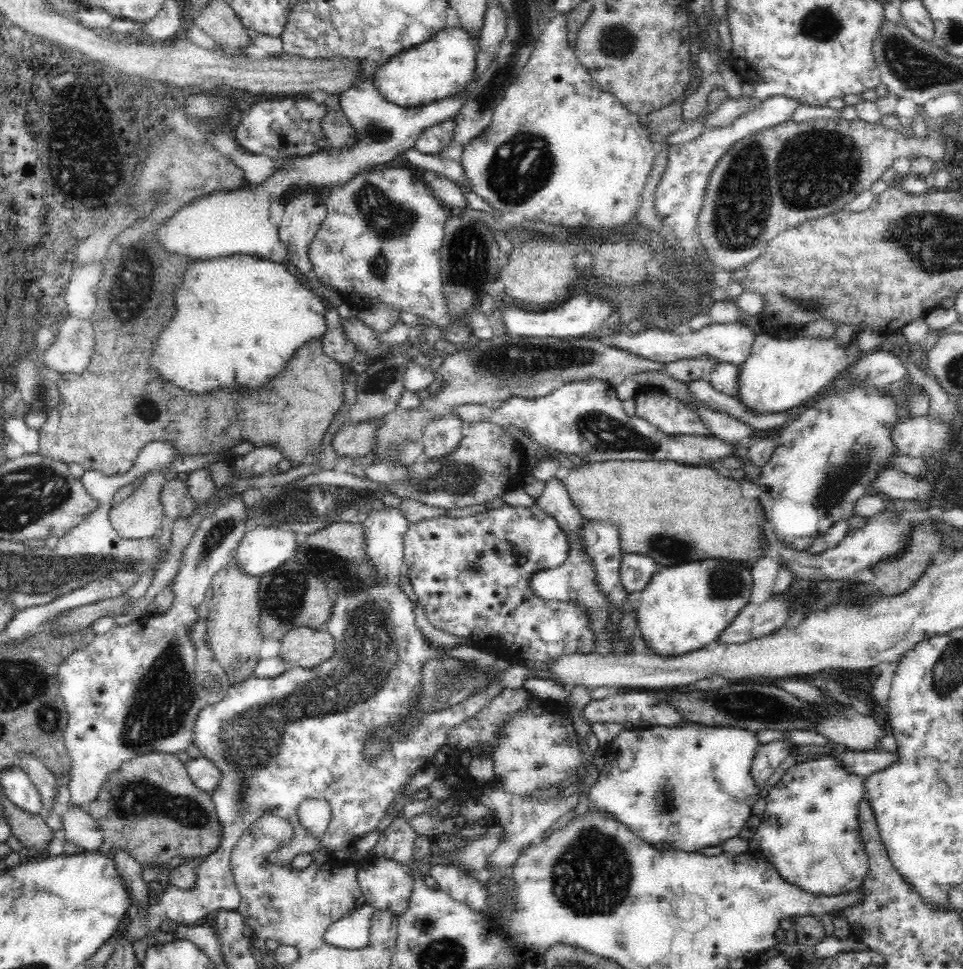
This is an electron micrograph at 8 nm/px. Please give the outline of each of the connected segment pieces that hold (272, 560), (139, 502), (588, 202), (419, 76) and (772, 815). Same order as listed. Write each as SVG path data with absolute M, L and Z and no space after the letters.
M260 525L247 530L237 544L233 558L240 570L261 577L294 558L297 544L293 530Z
M150 471L132 486L130 496L122 502L112 505L109 512L109 521L120 538L137 542L140 539L150 539L156 534L162 533L161 522L164 520L164 511L160 504L160 497L165 482L166 480L161 472Z
M556 16L556 18L552 18L548 24L546 24L546 30L541 29L540 38L536 41L535 49L532 51L530 55L529 61L526 63L526 66L520 71L520 74L517 74L516 80L512 82L510 86L505 90L504 96L499 103L497 103L496 108L494 109L490 124L488 124L487 128L483 130L482 133L479 134L478 137L472 139L467 144L463 146L463 153L461 154L462 160L462 169L466 172L466 179L470 181L470 189L474 191L474 193L478 194L484 202L487 202L492 208L494 208L495 212L500 211L508 211L508 212L520 212L526 220L540 220L540 222L548 222L548 224L562 224L562 226L572 226L572 228L576 228L576 226L590 226L590 228L596 228L596 230L602 230L602 228L620 228L620 226L624 226L626 222L630 222L634 216L638 215L638 196L641 196L642 186L646 184L646 176L649 175L649 172L652 170L652 160L654 160L654 144L650 144L650 137L648 137L648 132L646 132L646 128L642 128L643 122L638 122L639 115L634 114L612 94L608 91L604 91L601 89L601 86L597 84L596 81L588 74L584 65L577 59L577 56L574 56L575 51L573 48L568 48L568 40L566 39L566 34L568 34L568 30L566 30L566 20L562 18L562 16Z
M444 28L431 39L392 56L376 70L373 85L380 96L401 107L418 107L463 93L475 80L476 50L464 29Z
M822 755L819 757L807 759L801 763L795 763L791 766L785 774L776 782L775 786L769 790L768 795L765 796L766 806L765 813L760 816L759 827L754 830L753 839L756 840L759 846L759 854L772 866L776 867L778 874L786 881L800 887L802 890L808 891L810 894L820 896L836 896L838 894L848 894L852 890L860 889L864 877L867 876L869 869L868 857L865 853L865 844L860 834L860 823L858 823L858 804L864 800L865 789L864 780L866 777L850 774L834 755Z

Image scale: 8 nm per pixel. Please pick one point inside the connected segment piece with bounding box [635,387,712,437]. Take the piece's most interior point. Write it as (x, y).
(670, 415)

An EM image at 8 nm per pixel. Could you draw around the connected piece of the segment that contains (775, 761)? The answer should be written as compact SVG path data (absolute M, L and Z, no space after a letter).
M789 739L772 740L766 744L759 744L751 764L751 775L754 776L759 792L766 787L774 770L780 766L783 760L788 758L788 754L792 752L793 748L794 745Z

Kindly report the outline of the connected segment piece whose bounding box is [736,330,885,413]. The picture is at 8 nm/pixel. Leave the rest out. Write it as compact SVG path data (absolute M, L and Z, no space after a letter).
M872 330L857 334L848 344L837 344L833 337L817 338L814 331L791 339L756 335L748 358L739 366L736 399L754 413L786 412L799 407L831 386L834 376L850 366L850 346L869 354L877 347L885 347L884 339L885 335Z

